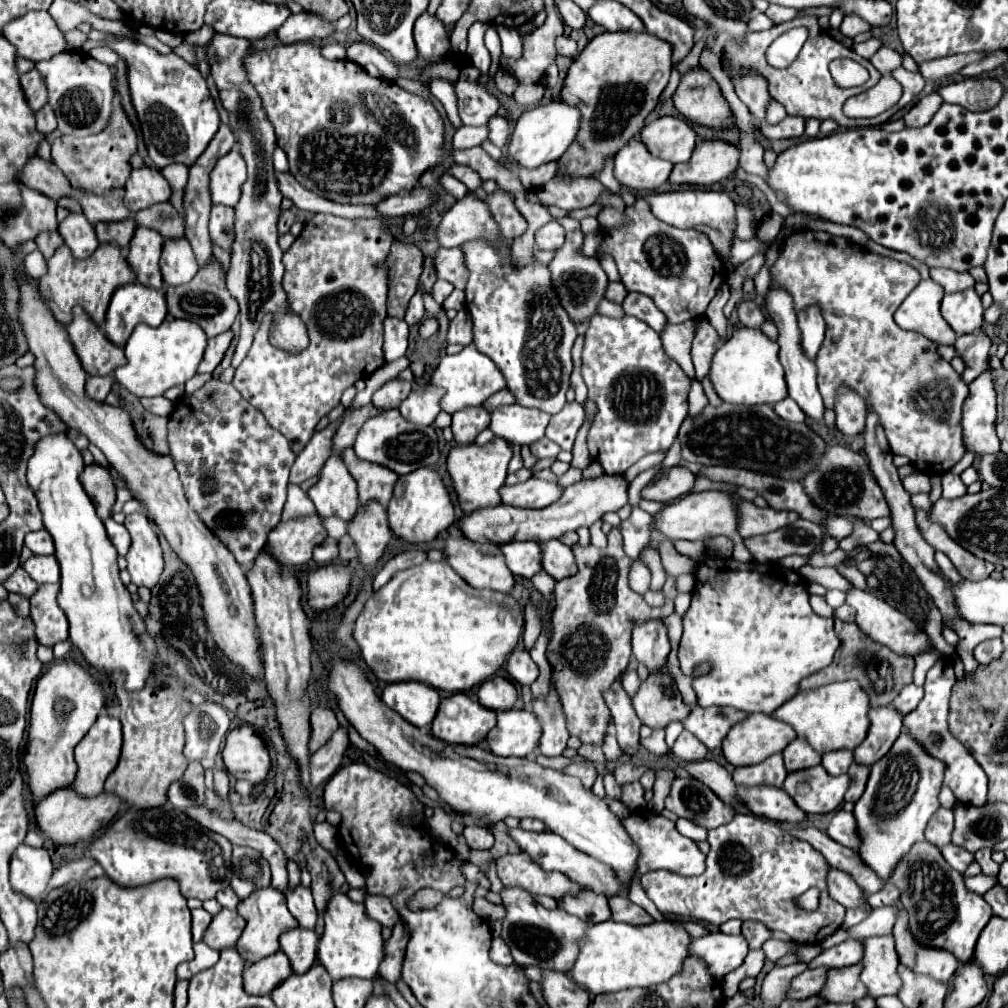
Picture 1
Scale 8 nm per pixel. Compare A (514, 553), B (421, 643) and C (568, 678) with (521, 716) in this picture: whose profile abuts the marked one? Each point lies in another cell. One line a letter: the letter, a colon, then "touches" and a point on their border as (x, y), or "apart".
A: apart
B: apart
C: apart

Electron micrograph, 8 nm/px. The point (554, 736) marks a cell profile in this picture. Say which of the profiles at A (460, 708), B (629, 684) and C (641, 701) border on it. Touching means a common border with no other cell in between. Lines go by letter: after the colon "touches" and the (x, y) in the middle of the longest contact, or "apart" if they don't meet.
A: apart
B: apart
C: apart

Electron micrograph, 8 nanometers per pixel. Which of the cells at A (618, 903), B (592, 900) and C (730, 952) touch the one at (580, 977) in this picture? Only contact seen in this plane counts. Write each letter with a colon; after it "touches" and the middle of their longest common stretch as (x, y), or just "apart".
A: touches (631, 924)
B: touches (599, 922)
C: touches (689, 947)

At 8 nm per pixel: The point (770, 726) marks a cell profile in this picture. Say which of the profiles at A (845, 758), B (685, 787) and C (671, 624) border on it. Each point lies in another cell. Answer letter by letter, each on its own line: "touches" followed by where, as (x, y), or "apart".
A: apart
B: apart
C: apart

